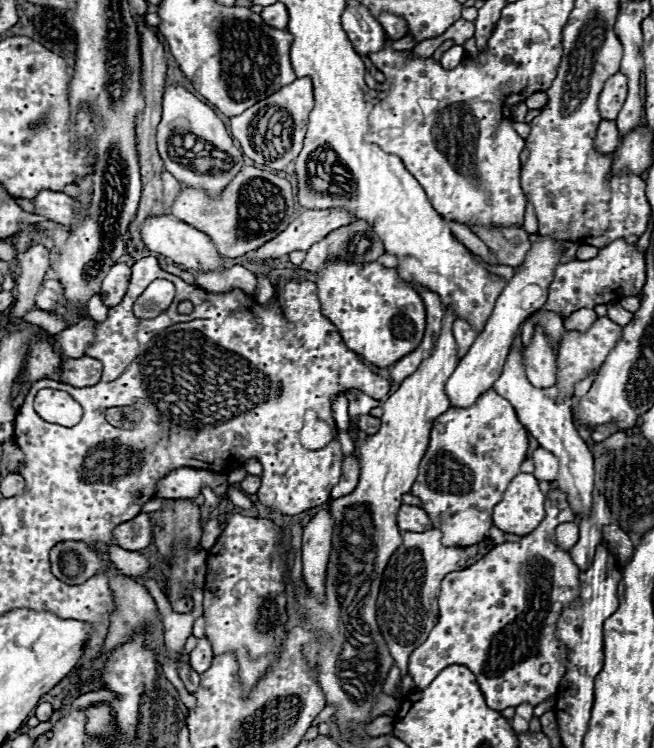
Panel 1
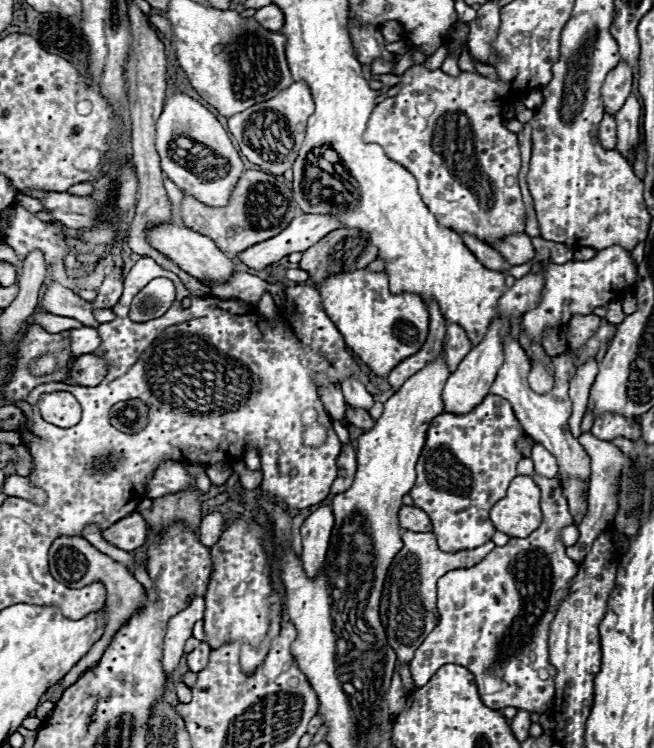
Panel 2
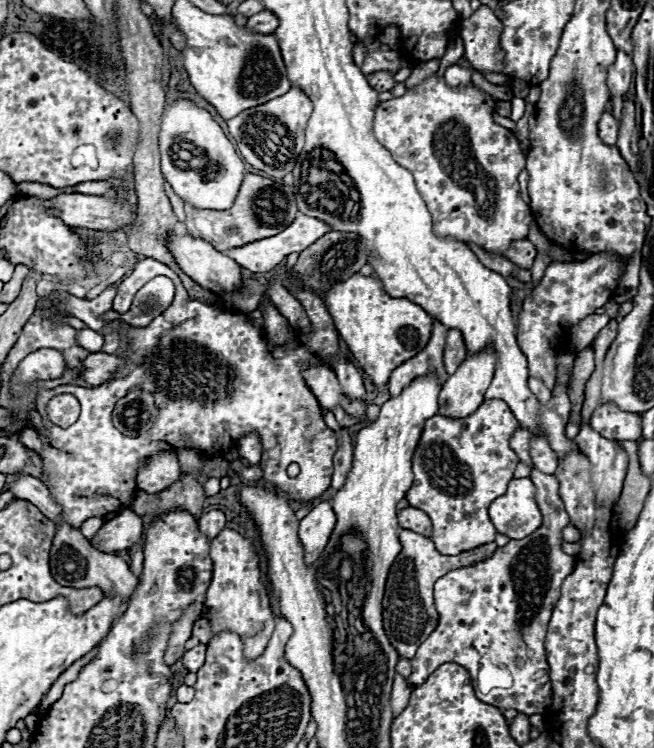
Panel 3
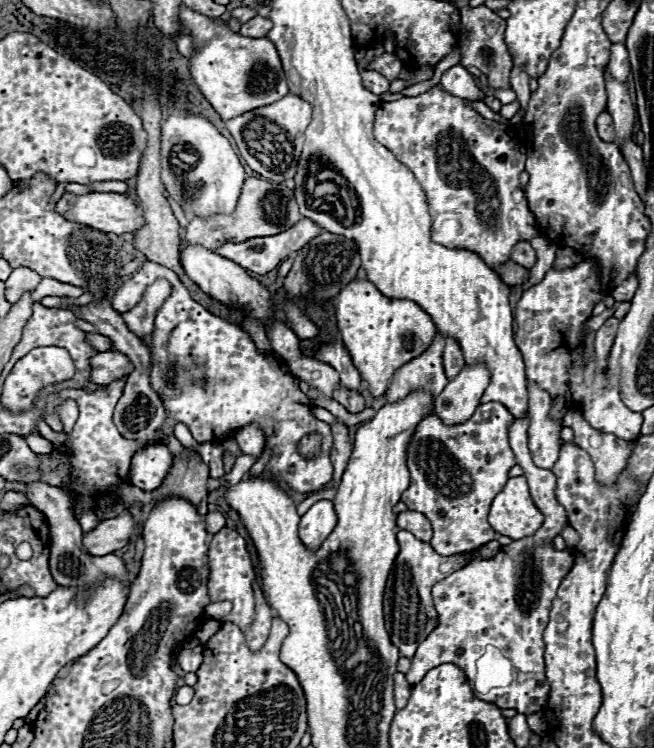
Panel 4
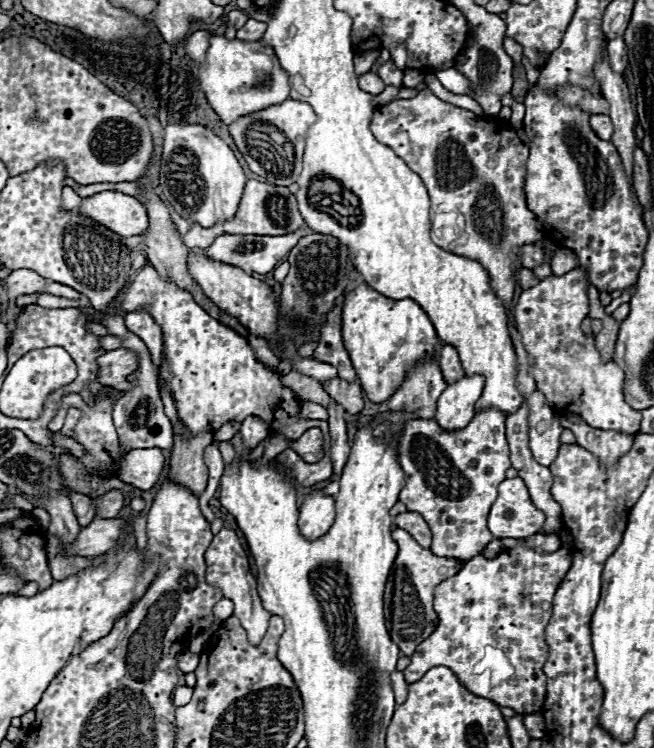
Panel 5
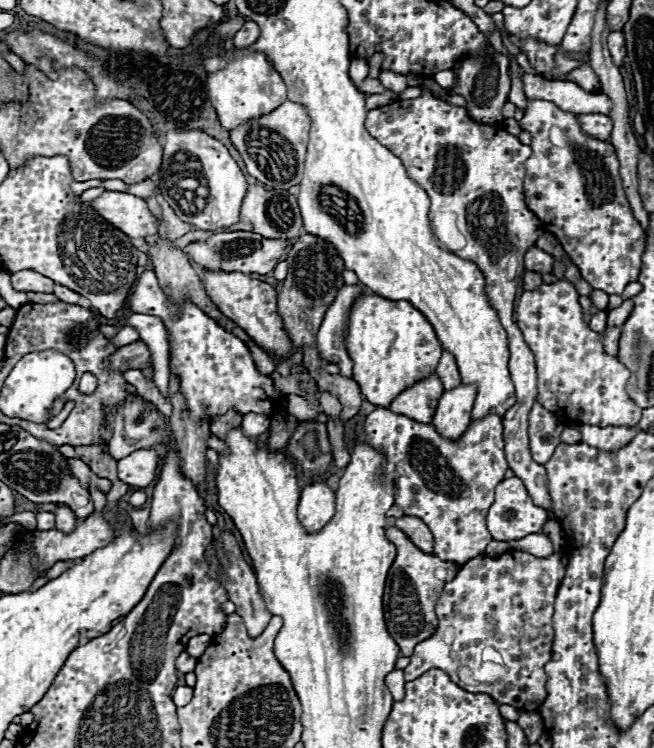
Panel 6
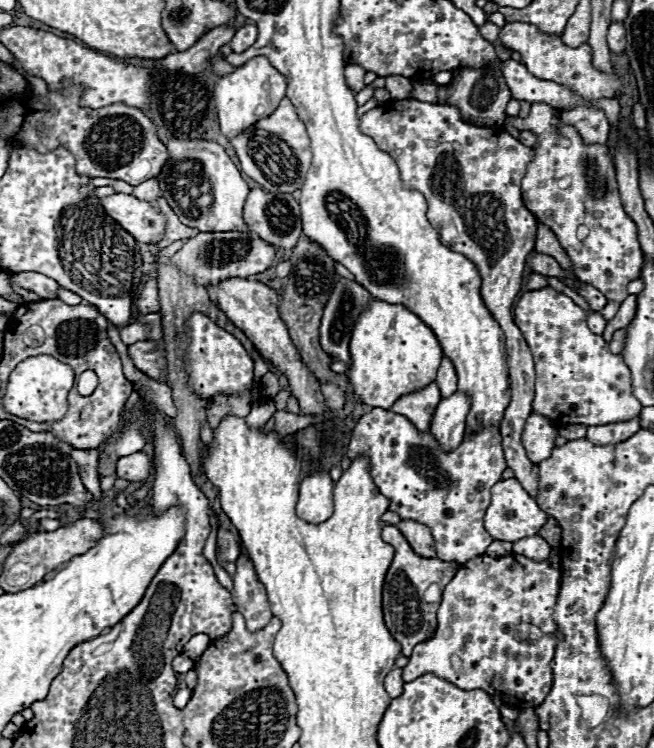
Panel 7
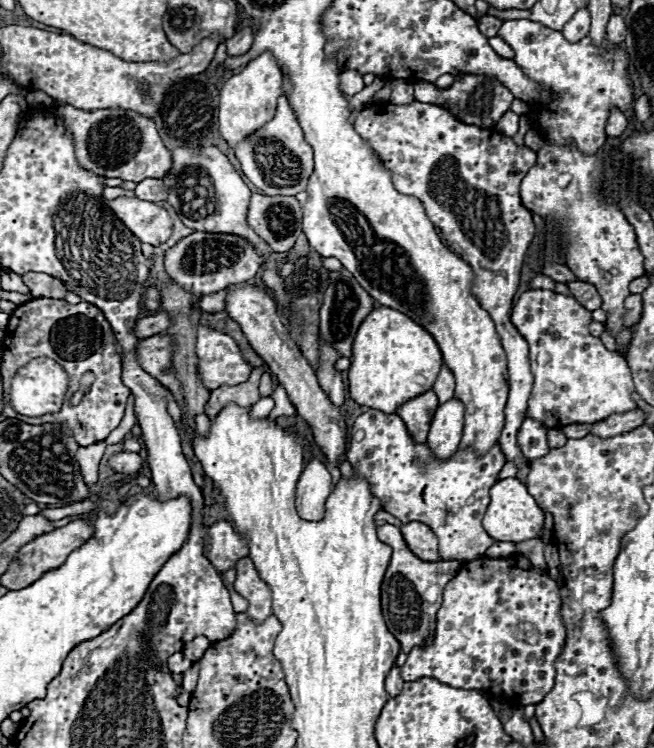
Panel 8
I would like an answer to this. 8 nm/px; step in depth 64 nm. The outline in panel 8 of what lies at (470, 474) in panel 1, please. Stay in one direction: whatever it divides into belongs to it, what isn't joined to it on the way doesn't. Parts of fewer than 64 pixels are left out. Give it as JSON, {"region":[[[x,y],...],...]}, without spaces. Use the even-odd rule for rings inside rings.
{"region":[[[368,410],[356,418],[350,432],[350,446],[346,452],[348,462],[356,470],[358,476],[370,482],[372,494],[384,502],[384,510],[396,516],[402,522],[424,522],[432,528],[440,544],[442,560],[458,560],[468,562],[480,558],[490,546],[492,538],[482,528],[484,510],[488,508],[488,490],[498,482],[498,474],[506,464],[506,458],[498,444],[494,444],[484,456],[478,456],[474,448],[460,448],[454,456],[440,460],[428,444],[418,444],[410,436],[404,420],[398,414],[384,414],[380,410]]]}

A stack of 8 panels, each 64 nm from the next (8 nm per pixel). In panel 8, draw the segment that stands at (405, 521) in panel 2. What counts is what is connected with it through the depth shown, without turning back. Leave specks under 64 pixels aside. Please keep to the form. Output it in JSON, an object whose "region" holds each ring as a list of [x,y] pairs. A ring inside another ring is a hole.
{"region":[[[408,522],[408,524],[402,524],[400,530],[402,530],[402,536],[404,536],[408,548],[418,558],[430,560],[430,562],[440,560],[440,556],[438,556],[438,540],[436,540],[436,536],[432,534],[432,530],[426,524]]]}

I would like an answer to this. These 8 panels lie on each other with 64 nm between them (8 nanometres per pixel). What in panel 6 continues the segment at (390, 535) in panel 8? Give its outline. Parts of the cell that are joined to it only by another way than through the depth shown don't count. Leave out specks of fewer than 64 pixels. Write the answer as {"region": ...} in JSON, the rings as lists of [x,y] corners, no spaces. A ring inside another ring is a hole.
{"region":[[[388,528],[386,536],[398,550],[394,564],[388,572],[388,582],[386,582],[386,590],[384,590],[386,626],[392,634],[392,638],[396,640],[396,644],[400,646],[402,656],[412,656],[414,646],[434,634],[434,630],[438,626],[438,620],[434,614],[436,598],[440,596],[444,582],[450,582],[456,576],[456,572],[460,570],[460,564],[446,562],[446,560],[440,560],[438,556],[422,552],[398,528]]]}

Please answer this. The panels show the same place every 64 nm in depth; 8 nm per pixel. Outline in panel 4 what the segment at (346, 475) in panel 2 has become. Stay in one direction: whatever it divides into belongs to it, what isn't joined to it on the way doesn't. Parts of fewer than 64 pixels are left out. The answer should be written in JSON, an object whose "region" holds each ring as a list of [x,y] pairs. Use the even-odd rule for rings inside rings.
{"region":[[[334,422],[332,424],[332,436],[334,436],[334,446],[332,446],[332,464],[334,464],[334,480],[332,484],[338,486],[340,480],[342,480],[342,474],[348,466],[348,460],[350,460],[350,454],[352,454],[352,442],[348,438],[348,428],[340,422]]]}

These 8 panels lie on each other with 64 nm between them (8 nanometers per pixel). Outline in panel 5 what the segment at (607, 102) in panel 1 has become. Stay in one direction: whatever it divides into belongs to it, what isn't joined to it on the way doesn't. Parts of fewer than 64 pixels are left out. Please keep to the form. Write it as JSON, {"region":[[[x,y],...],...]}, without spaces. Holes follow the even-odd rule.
{"region":[[[622,38],[610,40],[606,50],[608,50],[608,56],[610,56],[612,70],[614,70],[616,74],[624,74],[624,70],[626,70],[626,64],[628,64],[628,52],[626,52],[624,40],[622,40]]]}

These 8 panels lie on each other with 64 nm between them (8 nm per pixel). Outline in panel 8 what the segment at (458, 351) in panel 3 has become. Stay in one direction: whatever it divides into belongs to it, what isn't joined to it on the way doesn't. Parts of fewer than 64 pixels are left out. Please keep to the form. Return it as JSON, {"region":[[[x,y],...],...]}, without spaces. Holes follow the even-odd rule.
{"region":[[[446,364],[442,366],[442,370],[440,370],[440,374],[438,374],[436,382],[434,382],[434,392],[436,392],[440,404],[448,402],[454,396],[454,376],[452,376],[452,372],[450,372],[450,368]]]}

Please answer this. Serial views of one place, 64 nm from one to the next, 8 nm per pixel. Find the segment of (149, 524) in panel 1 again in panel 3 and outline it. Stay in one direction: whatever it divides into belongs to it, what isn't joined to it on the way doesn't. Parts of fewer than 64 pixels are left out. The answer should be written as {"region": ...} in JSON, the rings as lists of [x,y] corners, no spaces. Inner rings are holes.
{"region":[[[124,510],[112,522],[106,522],[98,530],[96,538],[92,540],[92,546],[98,548],[100,552],[130,550],[134,544],[142,540],[142,534],[144,534],[142,518],[132,510]]]}

